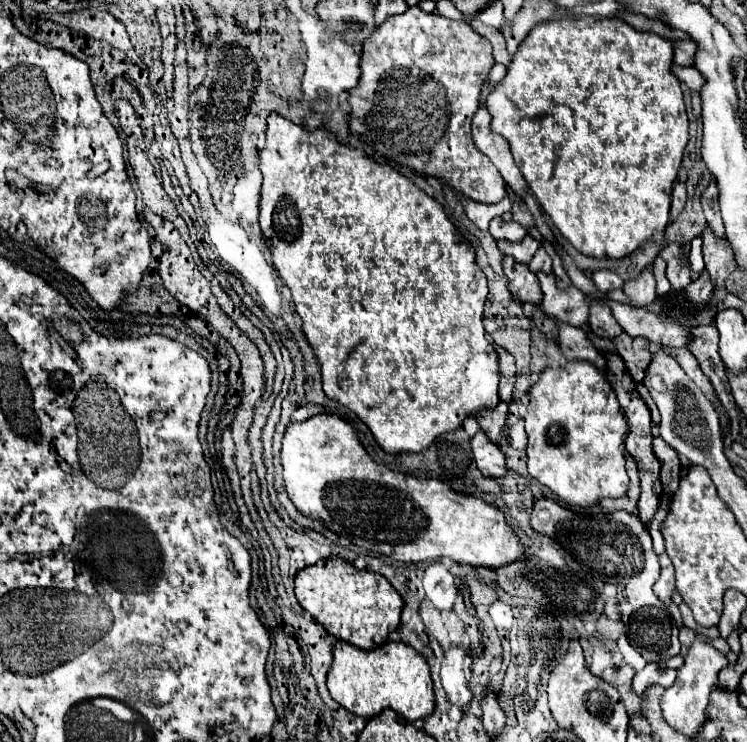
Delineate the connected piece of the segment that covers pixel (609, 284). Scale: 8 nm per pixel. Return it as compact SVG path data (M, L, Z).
M599 269L599 271L595 271L595 273L593 273L593 281L595 281L595 285L597 285L601 291L613 291L613 289L623 287L623 279L621 279L617 273L609 271L609 269Z

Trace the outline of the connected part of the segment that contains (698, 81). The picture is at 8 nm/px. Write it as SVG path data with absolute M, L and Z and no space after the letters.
M673 67L673 73L679 77L681 83L685 83L691 91L701 91L703 87L703 73L699 73L695 67Z

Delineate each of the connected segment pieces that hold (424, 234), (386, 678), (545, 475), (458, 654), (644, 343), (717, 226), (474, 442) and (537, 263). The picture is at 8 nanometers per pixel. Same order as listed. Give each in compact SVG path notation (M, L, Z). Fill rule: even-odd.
M271 113L267 117L267 139L259 155L259 169L263 173L259 203L261 231L273 253L273 265L277 267L283 283L291 289L295 309L303 321L303 333L307 335L321 363L325 395L357 413L357 417L371 429L375 441L387 453L421 453L433 443L437 435L461 427L467 415L475 415L483 407L493 409L499 403L499 357L483 329L483 303L487 297L487 279L475 263L475 253L469 241L451 223L443 205L429 197L425 191L421 191L413 181L409 181L391 165L377 163L365 151L357 151L339 143L337 135L331 129L319 127L315 131L307 131L305 127L295 125L279 113Z
M339 641L333 651L333 667L327 677L327 687L341 707L365 719L379 715L383 709L393 709L407 721L425 719L435 711L429 665L423 655L401 641L391 641L369 651Z
M569 361L567 367L547 367L539 373L537 383L529 391L531 401L523 417L529 435L527 467L541 485L549 487L569 505L591 507L601 497L623 497L627 493L629 477L625 471L625 455L621 451L623 437L627 437L627 419L605 375L589 365L589 361Z
M447 647L441 661L441 683L447 691L449 701L459 709L465 709L471 701L471 691L467 687L467 679L463 673L465 657L467 655L463 649Z
M625 331L613 341L617 353L623 357L631 377L635 383L643 383L647 365L651 363L651 351L649 351L649 341L645 337L631 337Z
M715 179L707 185L707 189L703 191L701 195L701 205L703 205L703 213L705 213L705 219L709 223L709 227L713 229L715 235L723 237L725 229L723 229L723 219L721 219L721 213L719 213L719 189L715 185Z
M479 431L471 439L471 449L473 449L473 455L475 455L477 467L479 467L479 471L483 475L487 475L487 477L503 477L507 473L505 455L497 447L497 443L493 443L483 431Z
M539 247L539 251L535 253L535 257L531 259L531 263L529 263L529 267L531 267L531 271L543 271L545 269L545 273L551 273L551 269L553 269L553 259L551 259L551 255L543 249L543 247Z

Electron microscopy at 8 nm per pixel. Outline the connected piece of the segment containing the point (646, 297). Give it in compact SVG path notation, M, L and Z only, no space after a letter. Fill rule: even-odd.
M653 263L647 265L639 277L631 279L625 283L625 293L631 297L631 301L641 307L641 305L647 305L651 301L657 299L657 293L655 293L655 277L653 277Z

